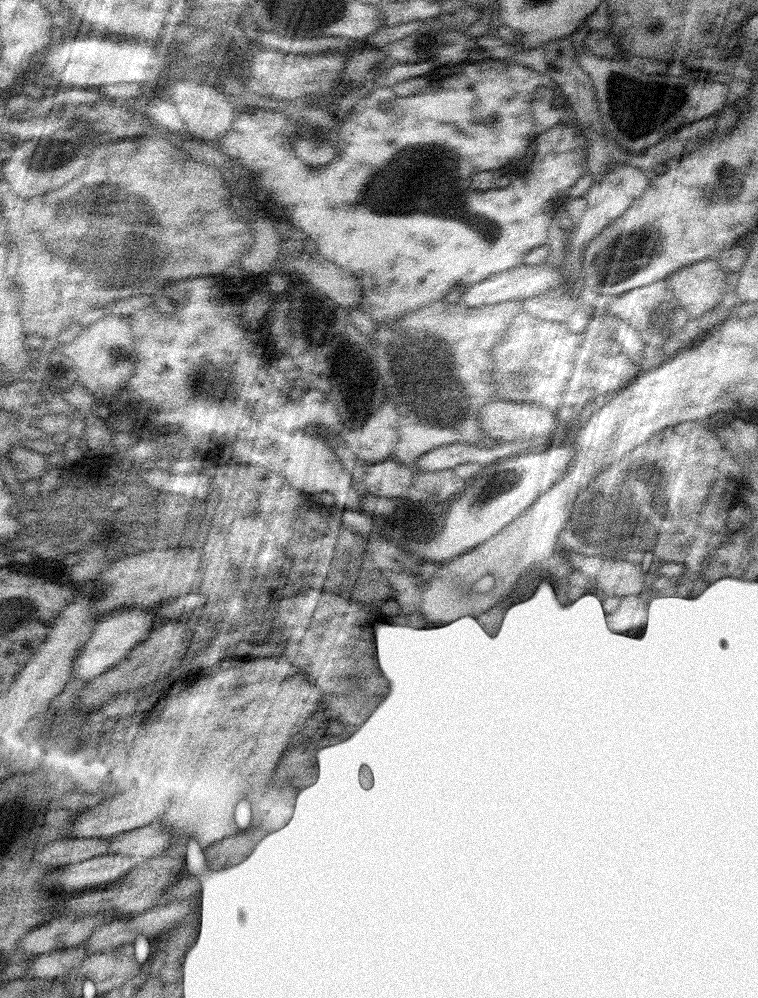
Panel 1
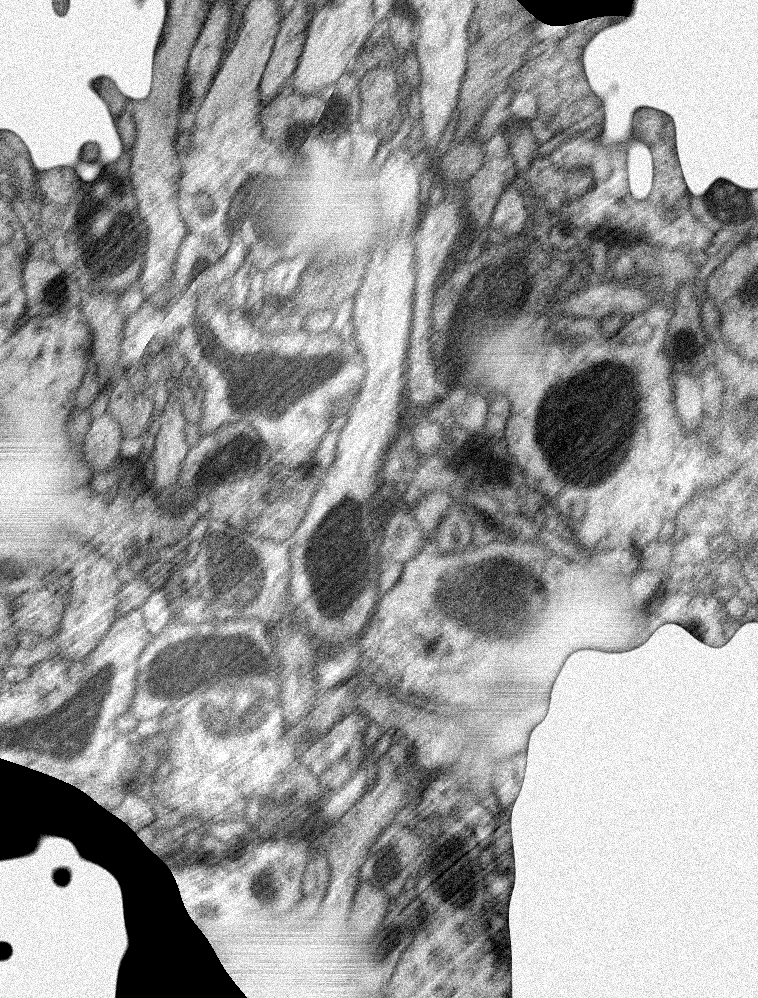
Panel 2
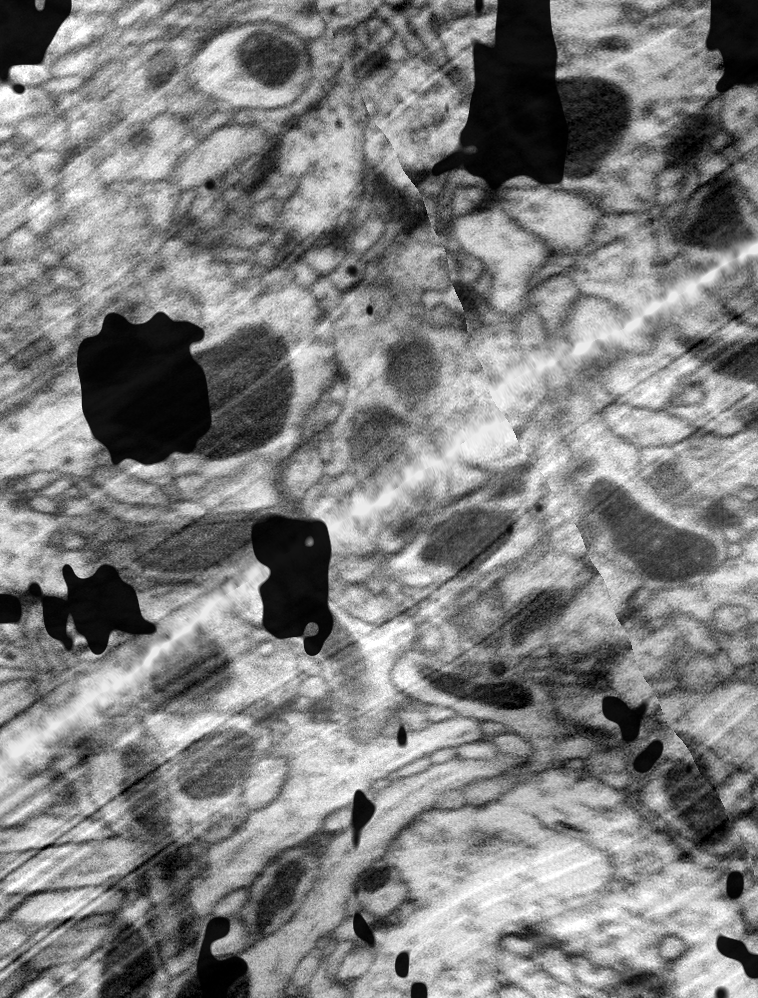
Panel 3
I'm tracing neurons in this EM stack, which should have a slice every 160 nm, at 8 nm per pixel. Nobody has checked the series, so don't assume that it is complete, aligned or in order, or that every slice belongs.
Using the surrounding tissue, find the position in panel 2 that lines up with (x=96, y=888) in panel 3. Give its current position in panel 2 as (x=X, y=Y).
(x=221, y=37)

